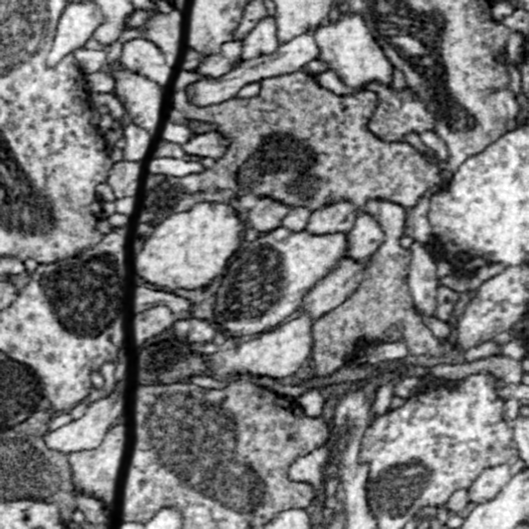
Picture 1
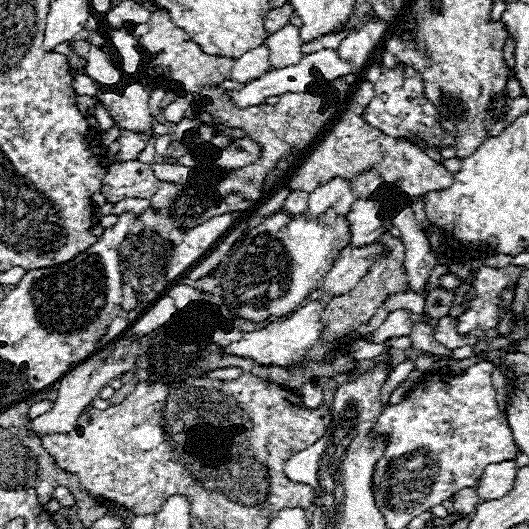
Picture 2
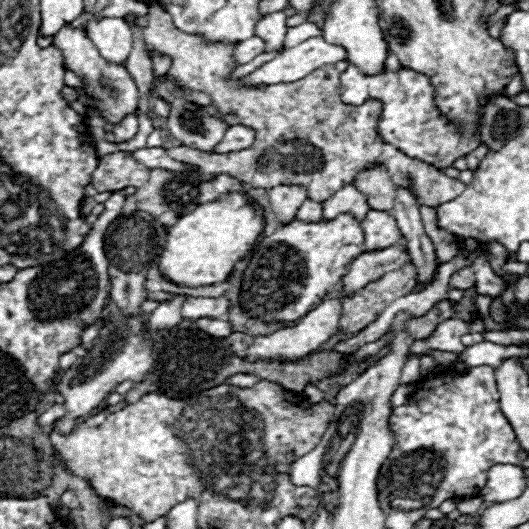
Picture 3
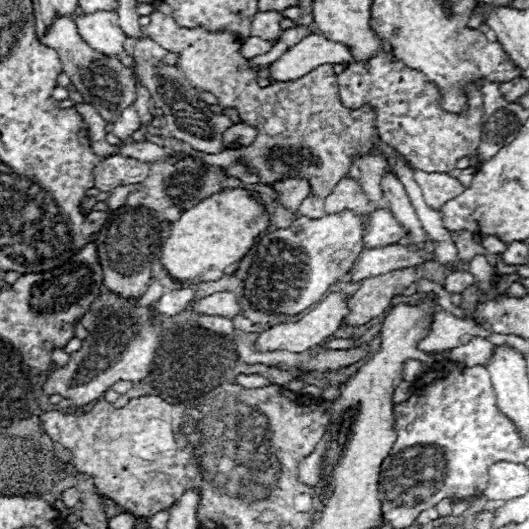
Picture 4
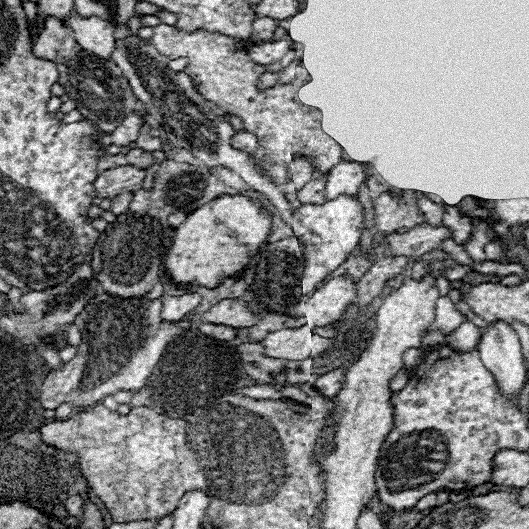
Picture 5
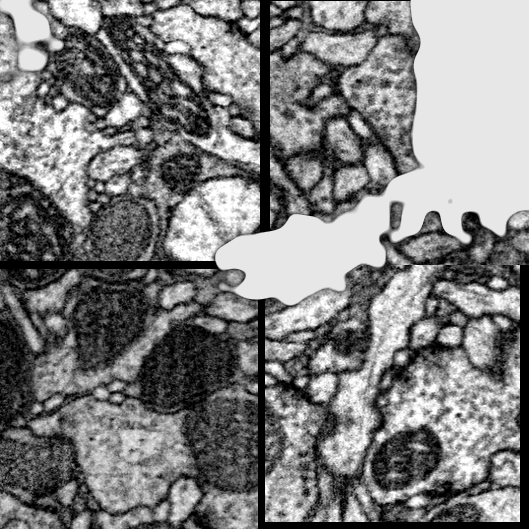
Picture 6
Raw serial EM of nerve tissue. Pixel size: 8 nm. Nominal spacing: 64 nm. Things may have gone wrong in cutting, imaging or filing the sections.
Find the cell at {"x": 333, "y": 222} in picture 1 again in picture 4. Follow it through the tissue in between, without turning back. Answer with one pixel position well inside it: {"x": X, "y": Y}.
{"x": 348, "y": 196}

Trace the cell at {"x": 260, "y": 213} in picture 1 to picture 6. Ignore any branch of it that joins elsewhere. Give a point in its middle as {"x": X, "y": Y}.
{"x": 306, "y": 171}

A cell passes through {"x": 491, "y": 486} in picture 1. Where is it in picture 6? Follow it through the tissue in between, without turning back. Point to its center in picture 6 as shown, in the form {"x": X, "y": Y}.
{"x": 509, "y": 470}

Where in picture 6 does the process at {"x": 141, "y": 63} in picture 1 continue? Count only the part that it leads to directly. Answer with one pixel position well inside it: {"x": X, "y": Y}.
{"x": 74, "y": 8}

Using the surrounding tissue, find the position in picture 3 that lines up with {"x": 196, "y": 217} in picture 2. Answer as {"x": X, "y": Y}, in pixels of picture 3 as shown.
{"x": 186, "y": 207}

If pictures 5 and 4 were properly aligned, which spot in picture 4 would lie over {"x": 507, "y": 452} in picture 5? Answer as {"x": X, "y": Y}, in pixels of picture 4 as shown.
{"x": 508, "y": 462}

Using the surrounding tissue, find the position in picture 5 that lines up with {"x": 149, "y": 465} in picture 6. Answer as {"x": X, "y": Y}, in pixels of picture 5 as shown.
{"x": 157, "y": 471}

